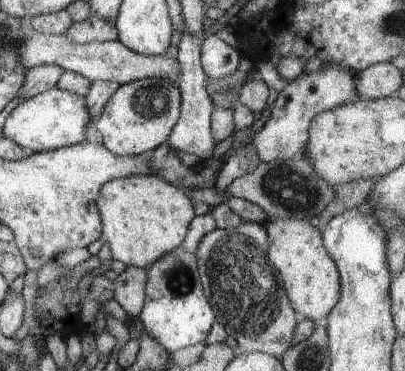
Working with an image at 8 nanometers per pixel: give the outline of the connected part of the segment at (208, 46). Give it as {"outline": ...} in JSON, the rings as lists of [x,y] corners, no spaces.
{"outline":[[[215,34],[206,36],[201,44],[201,65],[208,79],[233,75],[241,56],[239,50],[220,40]]]}

